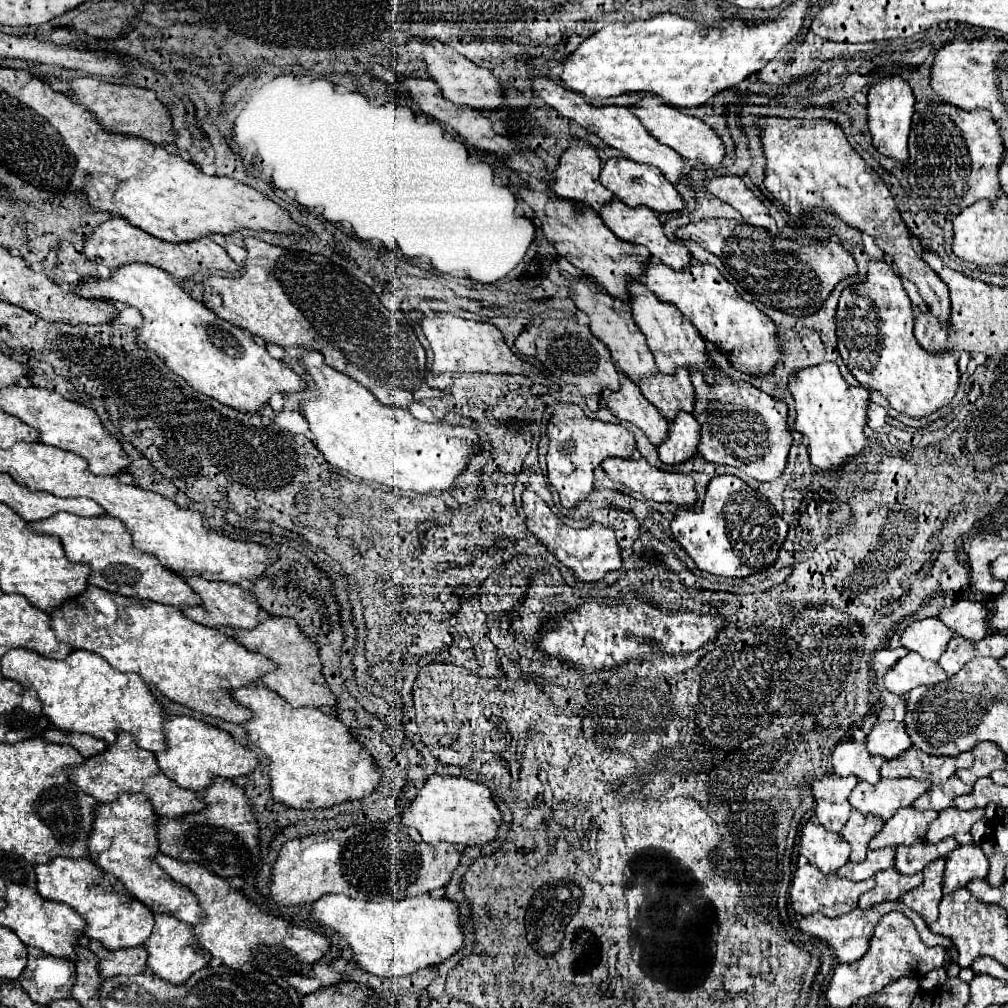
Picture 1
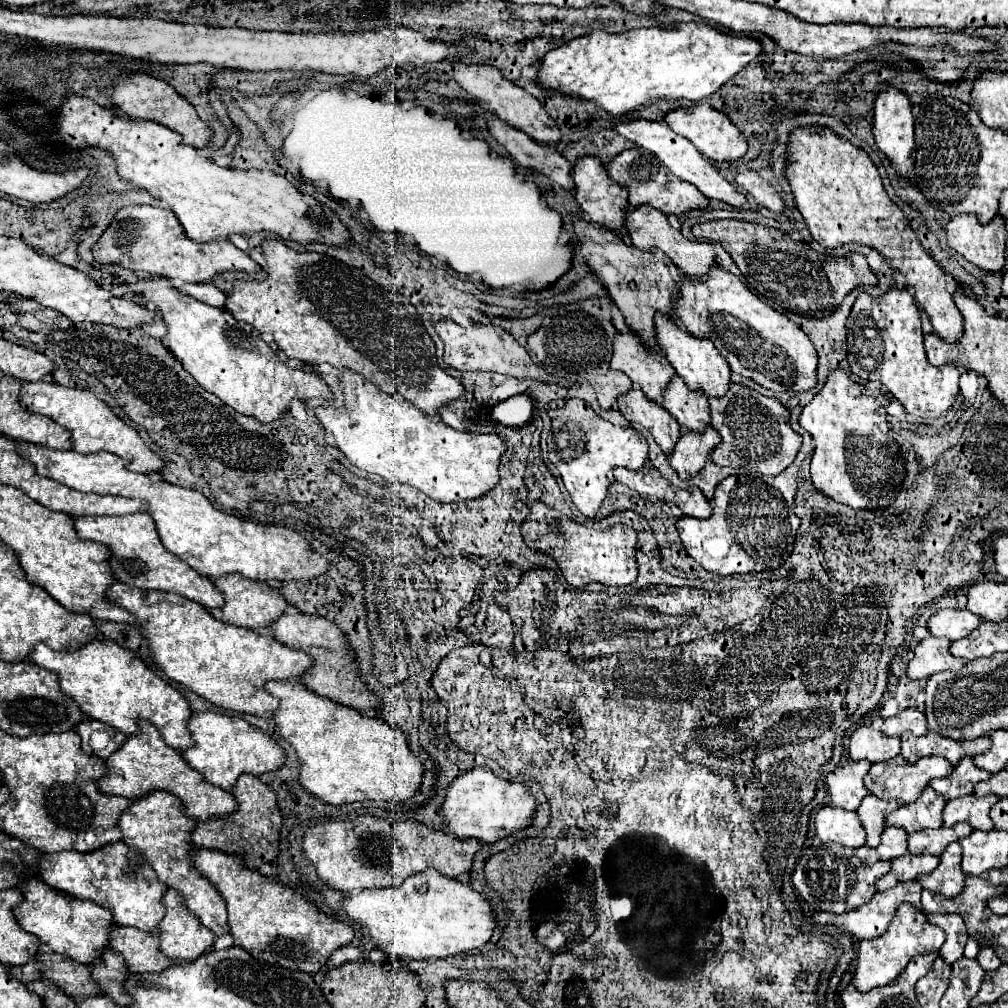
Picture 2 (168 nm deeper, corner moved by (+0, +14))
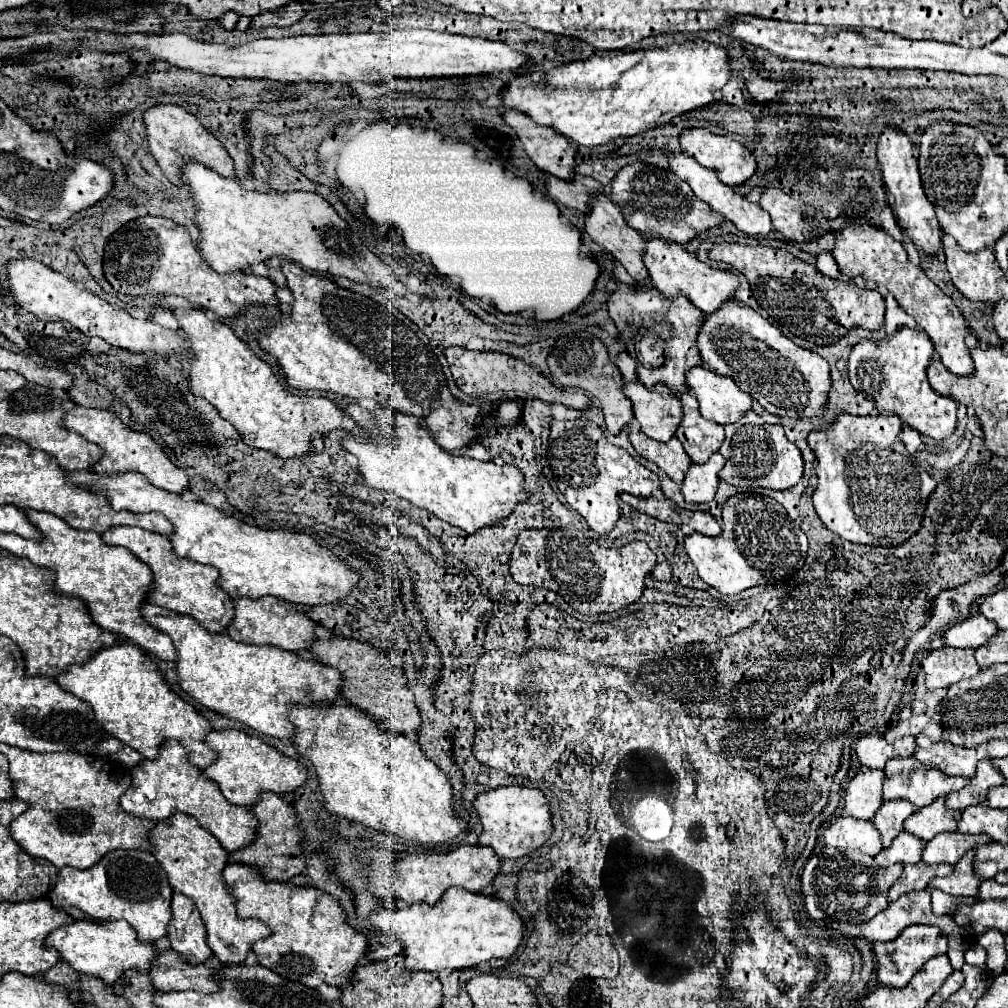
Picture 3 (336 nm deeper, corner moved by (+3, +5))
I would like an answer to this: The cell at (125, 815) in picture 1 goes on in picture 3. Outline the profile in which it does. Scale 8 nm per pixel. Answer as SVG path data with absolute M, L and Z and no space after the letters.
M174 813L172 817L166 817L164 821L156 821L154 827L148 831L150 841L150 853L156 857L158 865L164 867L164 873L168 877L168 883L176 893L182 893L194 901L194 905L200 911L200 917L206 925L208 937L206 943L212 949L212 953L220 959L224 965L244 963L250 945L262 937L268 937L268 927L260 923L258 919L238 919L234 899L224 889L224 881L220 871L224 869L228 855L222 849L222 845L200 825L196 825L196 819L190 815Z

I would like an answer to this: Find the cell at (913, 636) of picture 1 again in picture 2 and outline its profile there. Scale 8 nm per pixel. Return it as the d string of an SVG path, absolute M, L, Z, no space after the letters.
M947 608L937 612L929 620L929 630L933 636L945 636L949 640L961 640L967 638L975 628L979 628L983 622L981 616L975 616L969 610L957 610Z

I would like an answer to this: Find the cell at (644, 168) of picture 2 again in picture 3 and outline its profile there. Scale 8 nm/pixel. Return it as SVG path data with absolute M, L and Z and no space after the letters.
M634 161L616 173L610 183L610 199L622 207L632 229L642 231L644 235L660 235L676 243L688 243L698 233L718 227L724 219L704 201L698 201L692 195L690 185L680 181L674 173L642 161Z

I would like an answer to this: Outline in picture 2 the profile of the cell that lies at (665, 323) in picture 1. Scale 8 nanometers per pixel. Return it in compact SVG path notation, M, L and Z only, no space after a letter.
M663 314L657 316L657 340L661 344L661 352L667 356L675 372L685 380L691 390L699 390L705 396L725 396L731 386L731 368L727 360L717 352L711 340L699 340L683 330Z

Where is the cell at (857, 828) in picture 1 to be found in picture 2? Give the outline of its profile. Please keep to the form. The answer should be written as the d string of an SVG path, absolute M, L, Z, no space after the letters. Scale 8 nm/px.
M873 794L865 796L863 804L859 806L857 814L867 830L867 846L875 848L881 844L881 834L885 830L885 820L887 816L901 806L899 800L883 800Z

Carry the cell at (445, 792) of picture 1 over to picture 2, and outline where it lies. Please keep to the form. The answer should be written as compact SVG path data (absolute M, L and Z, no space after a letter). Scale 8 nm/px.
M473 768L467 776L459 776L455 784L449 786L447 798L441 806L441 814L449 822L449 830L463 840L477 838L485 844L495 844L519 830L533 824L537 812L537 798L521 782L509 782L497 778L489 768Z

